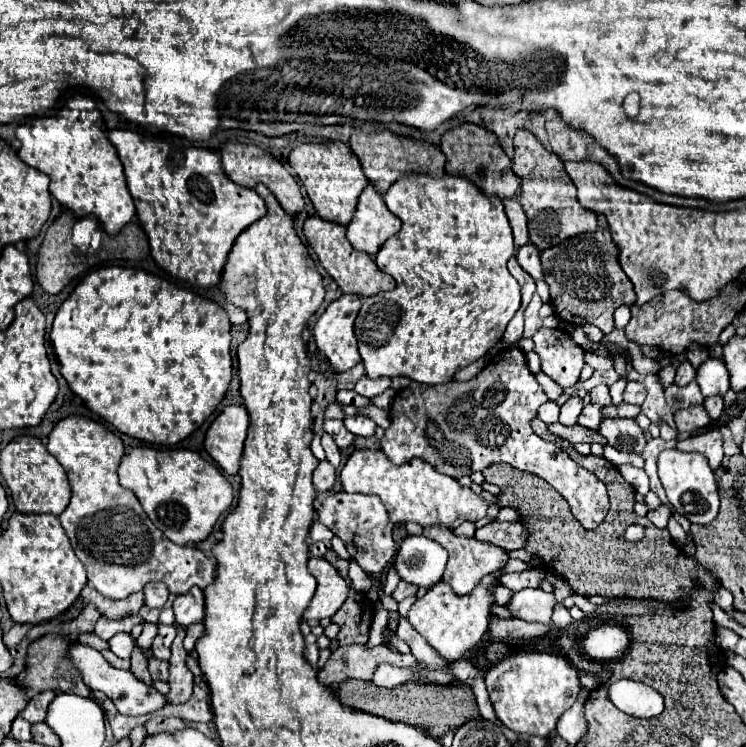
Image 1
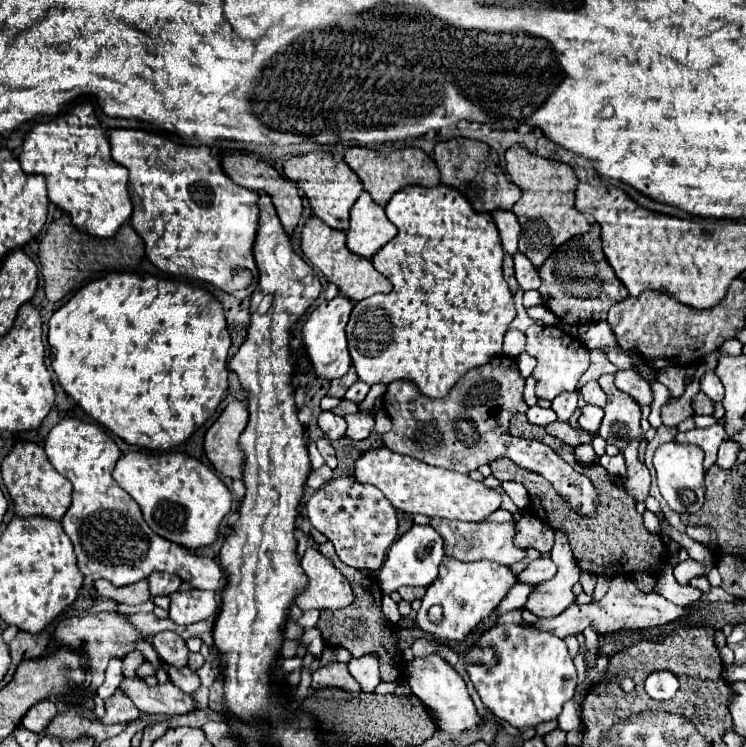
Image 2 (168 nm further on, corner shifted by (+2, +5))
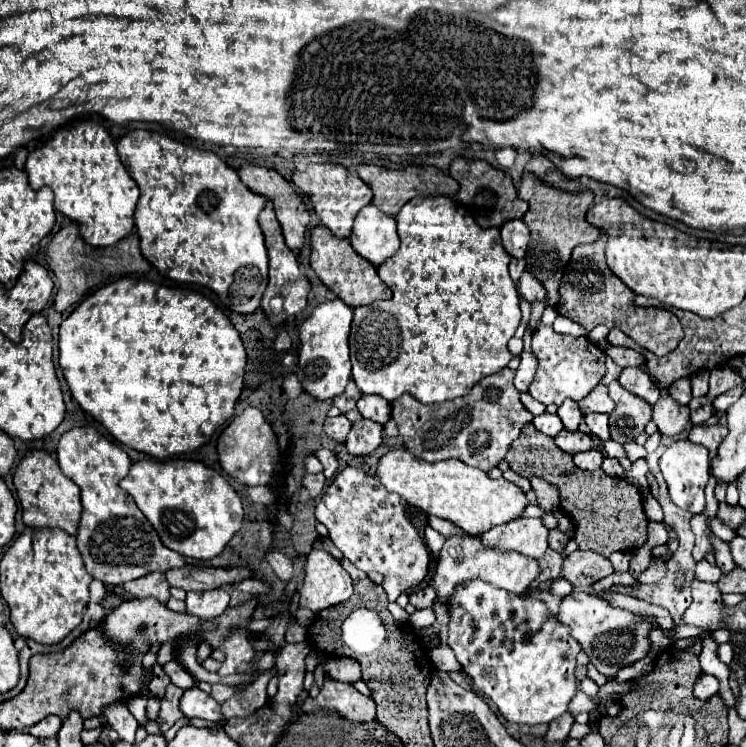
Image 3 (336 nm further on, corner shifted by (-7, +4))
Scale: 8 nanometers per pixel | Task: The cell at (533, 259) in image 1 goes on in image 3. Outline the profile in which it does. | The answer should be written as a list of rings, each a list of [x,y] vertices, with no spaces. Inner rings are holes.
[[[529,270],[523,272],[517,288],[519,288],[519,294],[521,294],[527,302],[535,302],[535,300],[543,300],[543,298],[545,298],[545,288],[543,288],[543,284],[541,284]]]

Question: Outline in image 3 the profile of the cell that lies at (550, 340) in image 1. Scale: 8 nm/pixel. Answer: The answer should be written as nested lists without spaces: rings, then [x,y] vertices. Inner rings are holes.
[[[537,326],[531,348],[539,360],[539,368],[533,384],[529,386],[529,394],[545,406],[561,406],[565,398],[573,398],[579,402],[599,384],[601,376],[605,374],[605,352],[595,342],[589,342],[585,338],[573,338],[567,334],[557,334],[551,326]]]

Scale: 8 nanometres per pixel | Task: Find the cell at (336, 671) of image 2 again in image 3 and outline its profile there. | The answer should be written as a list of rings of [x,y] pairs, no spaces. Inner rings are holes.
[[[325,678],[319,696],[307,696],[299,710],[313,712],[313,710],[335,710],[347,720],[353,722],[369,722],[375,718],[375,702],[363,696],[351,682],[341,682],[335,678]]]

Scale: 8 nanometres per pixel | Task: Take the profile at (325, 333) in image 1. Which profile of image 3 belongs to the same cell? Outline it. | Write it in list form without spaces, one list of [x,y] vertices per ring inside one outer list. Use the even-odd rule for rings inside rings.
[[[335,298],[331,302],[319,304],[313,314],[299,328],[299,366],[297,376],[313,398],[327,400],[339,396],[347,382],[351,380],[351,358],[349,358],[349,330],[353,320],[353,308],[343,300]]]

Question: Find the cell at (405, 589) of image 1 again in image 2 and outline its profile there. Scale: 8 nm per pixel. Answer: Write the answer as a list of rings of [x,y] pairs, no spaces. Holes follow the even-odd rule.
[[[400,587],[400,589],[398,589],[398,593],[402,595],[402,599],[408,601],[408,603],[420,599],[420,597],[424,595],[424,591],[426,591],[424,587]]]

